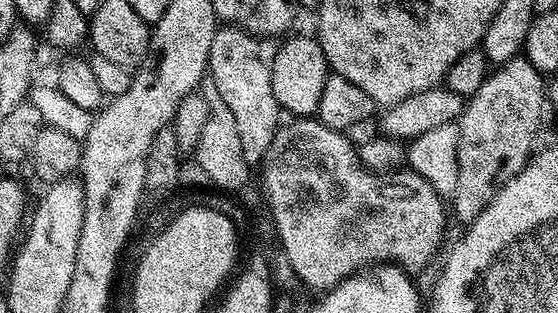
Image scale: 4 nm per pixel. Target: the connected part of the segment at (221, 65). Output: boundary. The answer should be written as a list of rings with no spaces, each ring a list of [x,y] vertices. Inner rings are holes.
[[[223,24],[214,32],[212,39],[212,51],[208,66],[208,81],[214,84],[218,92],[217,100],[232,111],[232,119],[236,123],[236,135],[240,135],[240,147],[247,166],[261,166],[266,157],[268,147],[272,143],[274,134],[278,132],[278,104],[276,95],[272,95],[272,63],[276,59],[276,51],[279,42],[268,37],[258,37],[255,33],[249,33],[238,28],[237,25]]]

